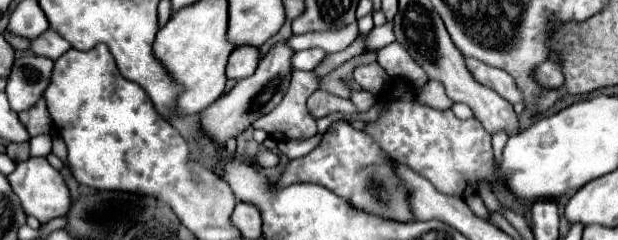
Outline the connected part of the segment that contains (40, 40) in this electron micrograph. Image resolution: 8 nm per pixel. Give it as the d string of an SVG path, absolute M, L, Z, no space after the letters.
M46 30L42 36L32 40L32 52L38 56L46 56L50 60L58 60L70 48L72 48L70 42L66 46L66 40L54 30Z

